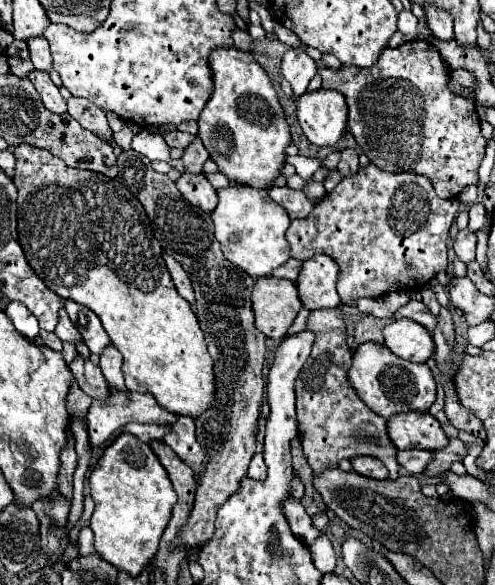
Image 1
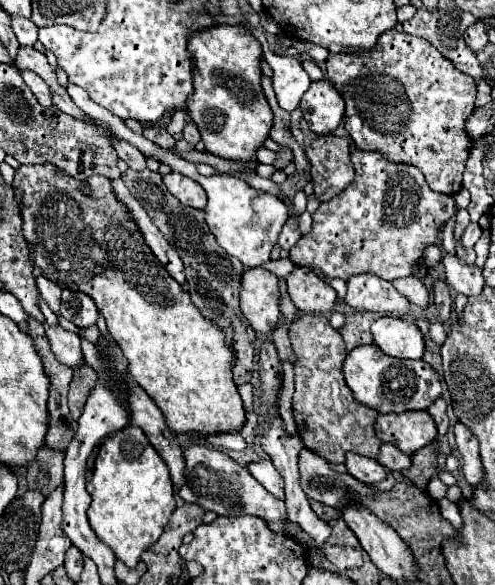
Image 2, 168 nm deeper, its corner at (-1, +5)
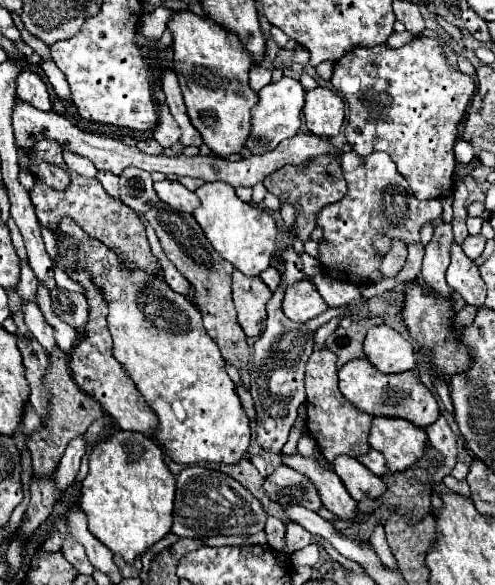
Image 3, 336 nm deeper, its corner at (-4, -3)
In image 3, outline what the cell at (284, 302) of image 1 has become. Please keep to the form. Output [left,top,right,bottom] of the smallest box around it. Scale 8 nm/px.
[232,272,272,338]

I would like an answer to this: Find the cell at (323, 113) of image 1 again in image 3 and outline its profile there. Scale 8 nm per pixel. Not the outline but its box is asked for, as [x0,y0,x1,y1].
[304,86,344,138]

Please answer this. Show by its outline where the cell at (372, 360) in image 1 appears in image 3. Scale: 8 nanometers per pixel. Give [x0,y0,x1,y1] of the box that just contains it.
[338,360,438,428]

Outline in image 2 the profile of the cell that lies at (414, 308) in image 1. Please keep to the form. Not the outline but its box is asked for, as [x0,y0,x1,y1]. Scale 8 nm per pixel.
[345,274,411,316]

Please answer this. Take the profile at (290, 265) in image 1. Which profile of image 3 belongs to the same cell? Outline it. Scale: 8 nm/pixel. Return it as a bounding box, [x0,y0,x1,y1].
[260,266,280,292]

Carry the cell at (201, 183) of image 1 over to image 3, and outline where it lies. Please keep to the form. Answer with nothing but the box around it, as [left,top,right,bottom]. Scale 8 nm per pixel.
[154,180,198,212]

